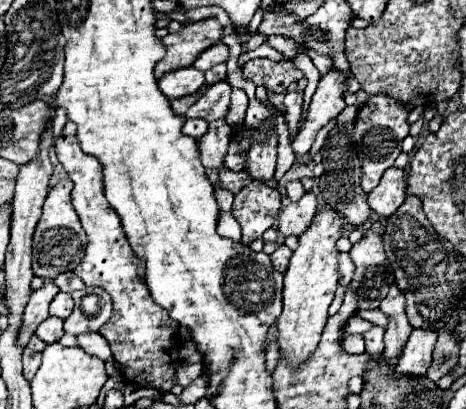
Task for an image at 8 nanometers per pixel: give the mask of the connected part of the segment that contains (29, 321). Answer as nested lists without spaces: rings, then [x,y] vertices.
[[[46,280],[44,286],[40,290],[34,290],[28,304],[26,304],[26,310],[24,310],[24,316],[22,316],[22,326],[18,330],[18,338],[16,338],[16,344],[18,346],[26,346],[30,336],[34,334],[34,330],[38,328],[38,324],[42,320],[48,318],[48,304],[52,302],[52,298],[58,294],[60,290],[52,284],[52,280]]]

